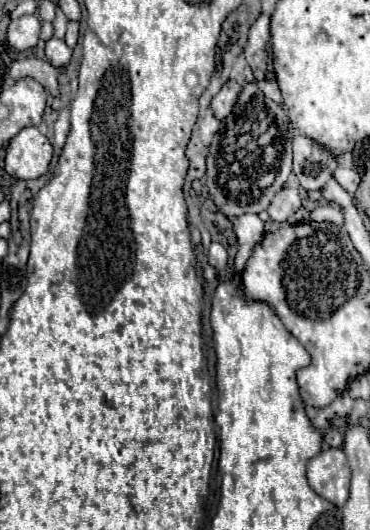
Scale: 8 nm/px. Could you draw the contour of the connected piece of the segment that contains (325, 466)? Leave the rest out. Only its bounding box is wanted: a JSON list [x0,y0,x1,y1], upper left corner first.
[307,449,351,507]

